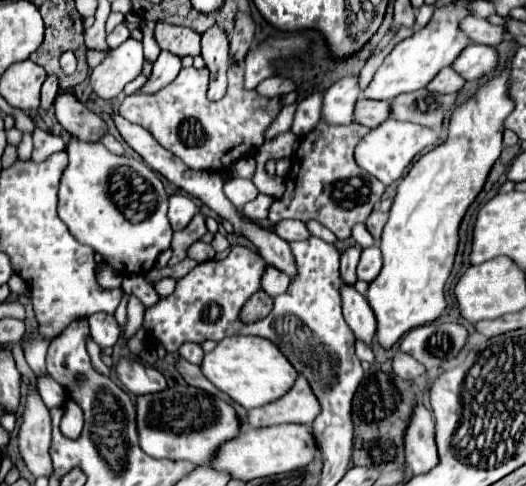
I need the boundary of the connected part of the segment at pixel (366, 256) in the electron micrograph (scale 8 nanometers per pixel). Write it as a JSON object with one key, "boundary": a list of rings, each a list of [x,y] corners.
{"boundary":[[[378,246],[364,248],[362,256],[360,256],[360,262],[358,262],[358,280],[372,282],[380,274],[380,268],[382,268],[380,248]]]}

